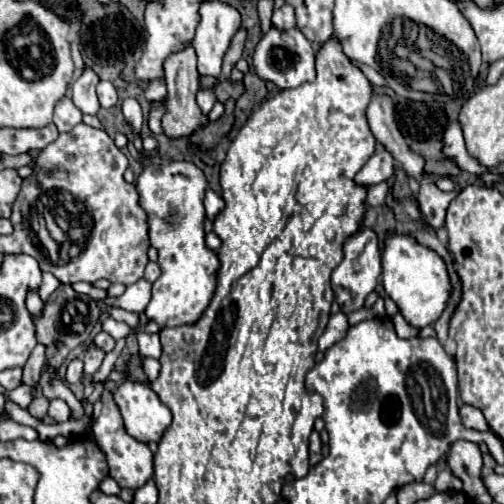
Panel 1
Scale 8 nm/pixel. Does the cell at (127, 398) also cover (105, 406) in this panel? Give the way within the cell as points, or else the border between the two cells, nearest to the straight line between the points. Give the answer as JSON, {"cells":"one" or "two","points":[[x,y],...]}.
{"cells":"two","points":[[114,389],[114,401],[116,401],[119,410],[121,410],[126,431],[134,439],[149,443]]}

